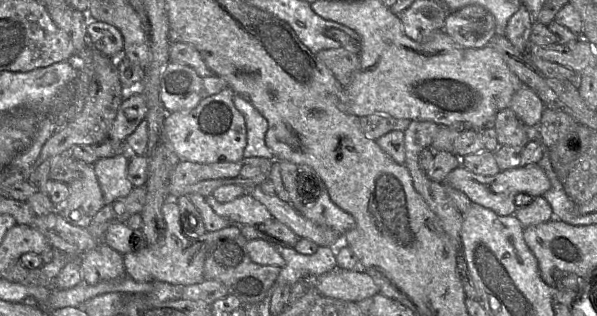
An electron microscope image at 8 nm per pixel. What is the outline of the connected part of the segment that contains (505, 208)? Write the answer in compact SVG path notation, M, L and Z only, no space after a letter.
M461 164L448 174L445 184L463 192L472 203L491 209L499 216L515 214L517 206L514 201L518 194L525 193L532 197L543 196L551 188L550 179L538 164L502 170L493 176L475 174Z

